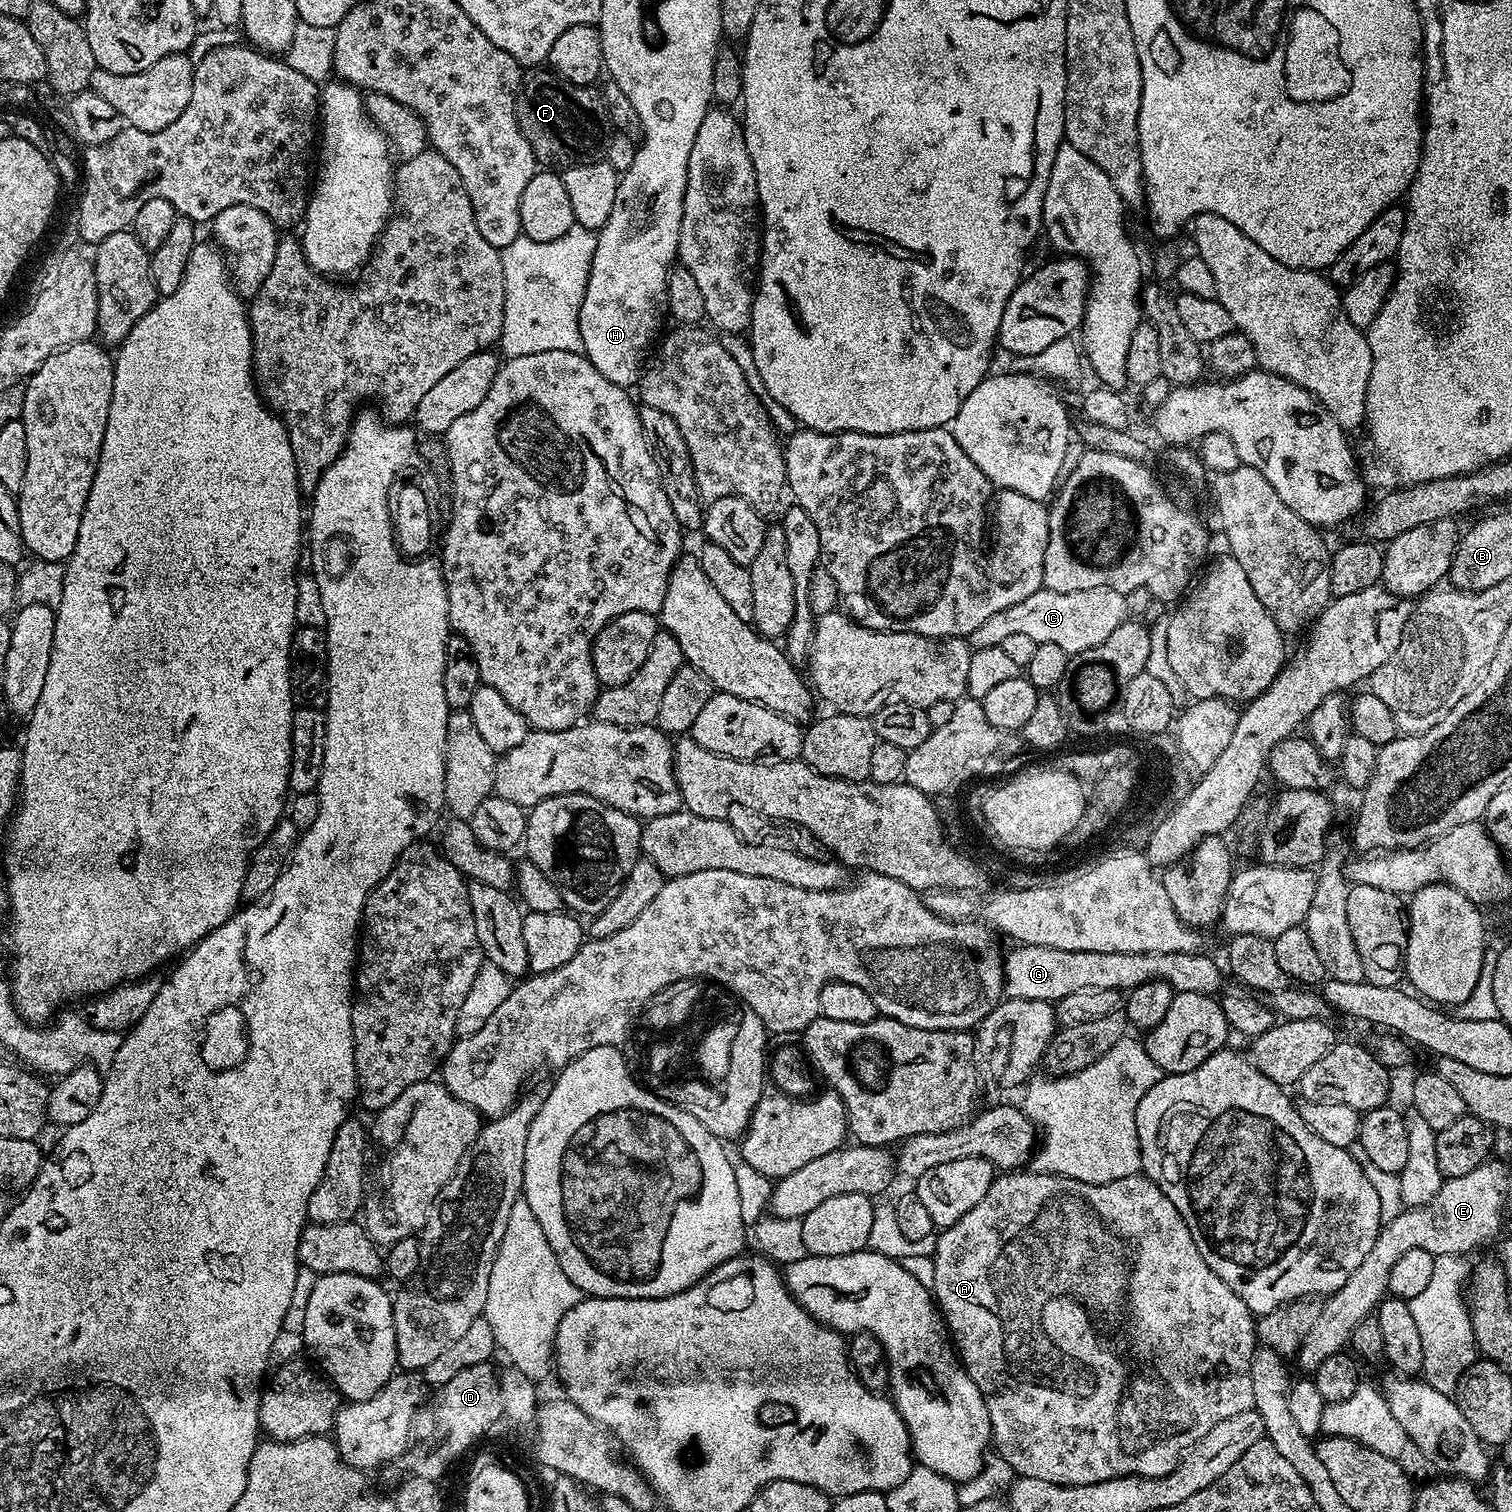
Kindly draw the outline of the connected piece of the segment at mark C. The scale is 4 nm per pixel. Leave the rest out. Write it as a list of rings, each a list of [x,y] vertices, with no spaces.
[[[1045,586],[1030,594],[1030,598],[1014,602],[1014,606],[1006,606],[1006,610],[998,610],[998,614],[986,618],[986,622],[982,622],[982,626],[972,632],[970,643],[973,649],[999,648],[1013,634],[1026,634],[1034,638],[1037,645],[1054,642],[1062,646],[1062,650],[1077,654],[1106,642],[1106,638],[1110,638],[1113,630],[1118,630],[1118,626],[1127,616],[1124,593],[1118,590],[1095,588],[1059,592]]]

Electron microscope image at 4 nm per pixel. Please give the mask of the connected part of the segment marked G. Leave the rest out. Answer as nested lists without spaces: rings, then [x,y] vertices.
[[[1021,944],[1013,947],[1012,953],[1004,956],[1004,991],[1013,1000],[1018,998],[1030,998],[1031,1000],[1047,1000],[1055,1002],[1066,998],[1066,994],[1075,994],[1077,990],[1131,990],[1142,986],[1151,980],[1161,980],[1162,983],[1170,985],[1177,992],[1193,992],[1194,994],[1206,994],[1207,996],[1216,996],[1221,991],[1220,988],[1220,968],[1211,960],[1204,956],[1203,951],[1199,952],[1179,952],[1178,954],[1118,954],[1117,952],[1087,952],[1086,950],[1054,950],[1054,946],[1034,946],[1033,944]]]

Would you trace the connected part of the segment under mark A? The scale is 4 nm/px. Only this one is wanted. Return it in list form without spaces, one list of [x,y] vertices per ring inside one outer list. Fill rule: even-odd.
[[[1005,1171],[992,1181],[990,1190],[986,1190],[986,1198],[982,1198],[982,1202],[978,1202],[978,1206],[974,1206],[974,1210],[966,1210],[966,1214],[962,1214],[962,1218],[958,1218],[958,1222],[954,1222],[954,1226],[943,1229],[936,1236],[936,1249],[933,1250],[931,1258],[934,1264],[934,1284],[930,1291],[943,1315],[945,1324],[948,1326],[950,1339],[960,1357],[961,1364],[970,1374],[970,1378],[974,1378],[974,1382],[986,1402],[986,1410],[990,1414],[992,1444],[995,1451],[996,1448],[1000,1451],[1001,1458],[1013,1468],[1013,1473],[1016,1476],[1042,1478],[1042,1482],[1050,1482],[1051,1484],[1101,1484],[1119,1476],[1165,1476],[1170,1474],[1170,1470],[1174,1470],[1174,1466],[1178,1466],[1178,1462],[1184,1457],[1185,1452],[1190,1451],[1202,1438],[1206,1438],[1206,1434],[1210,1434],[1210,1430],[1214,1430],[1214,1426],[1218,1426],[1218,1422],[1226,1422],[1226,1418],[1234,1418],[1234,1414],[1251,1412],[1255,1409],[1252,1359],[1258,1347],[1256,1320],[1251,1310],[1246,1306],[1246,1302],[1242,1302],[1242,1298],[1238,1298],[1238,1294],[1234,1294],[1234,1290],[1230,1290],[1230,1286],[1226,1286],[1226,1282],[1222,1282],[1222,1278],[1218,1278],[1218,1274],[1214,1274],[1214,1270],[1210,1270],[1210,1266],[1206,1266],[1206,1258],[1202,1258],[1202,1254],[1198,1254],[1198,1246],[1194,1242],[1186,1222],[1182,1218],[1182,1214],[1178,1214],[1178,1206],[1174,1206],[1174,1202],[1170,1202],[1170,1198],[1166,1198],[1166,1194],[1160,1189],[1160,1186],[1148,1176],[1137,1174],[1118,1178],[1114,1182],[1106,1182],[1105,1184],[1091,1184],[1090,1182],[1078,1182],[1074,1178],[1055,1176],[1052,1172]]]

